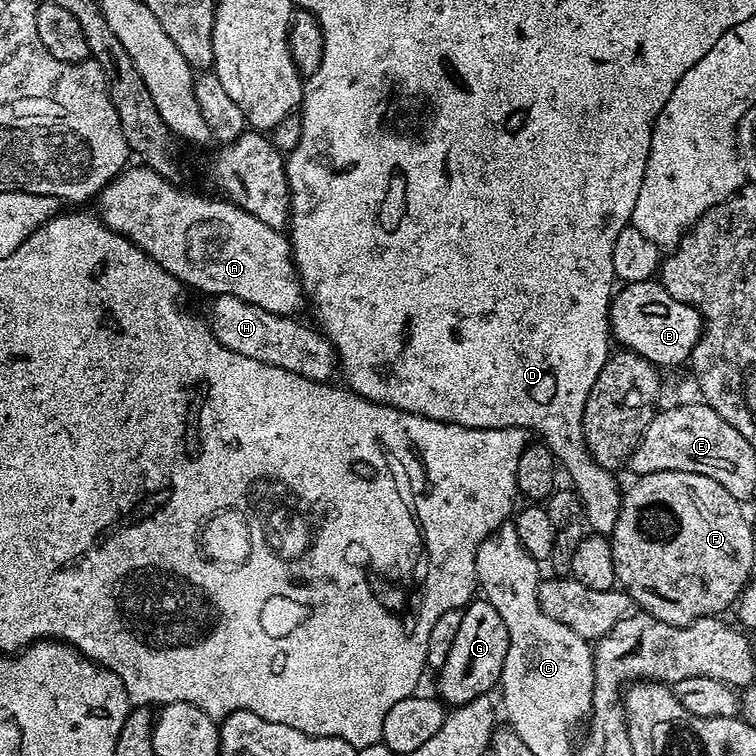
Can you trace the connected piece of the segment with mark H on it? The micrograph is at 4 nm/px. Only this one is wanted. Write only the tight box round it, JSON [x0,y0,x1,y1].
[210,294,337,382]

